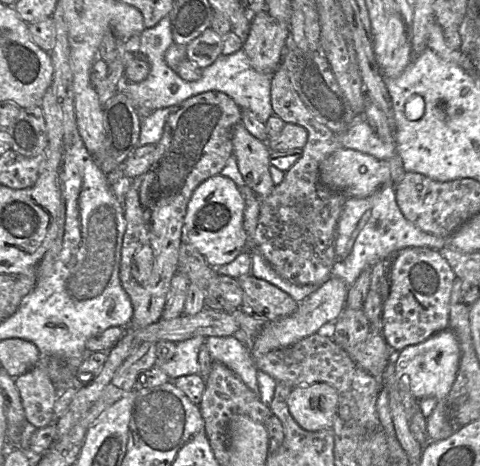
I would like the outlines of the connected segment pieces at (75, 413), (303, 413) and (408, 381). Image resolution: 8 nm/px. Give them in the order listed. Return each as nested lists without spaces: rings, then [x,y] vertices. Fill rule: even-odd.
[[[207,91],[171,107],[171,112],[165,123],[161,140],[156,145],[154,160],[149,170],[144,174],[130,180],[125,186],[123,198],[126,230],[123,237],[120,280],[124,290],[129,295],[133,306],[133,317],[126,327],[124,335],[118,343],[107,352],[107,358],[95,378],[86,386],[81,387],[75,394],[67,411],[55,420],[57,430],[56,440],[66,435],[71,428],[81,419],[92,404],[99,398],[105,387],[111,382],[115,373],[125,361],[141,345],[137,343],[137,333],[158,322],[167,301],[171,286],[171,280],[178,271],[179,249],[182,243],[183,226],[188,203],[196,188],[212,176],[221,173],[229,157],[233,154],[233,129],[241,122],[241,108],[227,94],[220,91]],[[144,245],[151,247],[153,251],[153,268],[146,283],[139,284],[132,275],[132,260],[134,254]]]
[[[317,382],[292,389],[288,408],[295,421],[307,431],[333,427],[339,395],[329,383]]]
[[[450,329],[442,330],[419,344],[405,347],[396,353],[396,376],[399,387],[417,399],[446,399],[458,373],[460,356],[459,340]]]

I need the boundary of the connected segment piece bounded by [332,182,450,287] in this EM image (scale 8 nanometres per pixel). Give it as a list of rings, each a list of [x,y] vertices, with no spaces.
[[[389,182],[368,197],[347,197],[337,225],[332,276],[343,279],[351,287],[363,271],[380,261],[393,260],[406,248],[426,247],[439,251],[446,245],[450,245],[450,237],[440,238],[424,232],[404,217],[396,202],[395,185]]]

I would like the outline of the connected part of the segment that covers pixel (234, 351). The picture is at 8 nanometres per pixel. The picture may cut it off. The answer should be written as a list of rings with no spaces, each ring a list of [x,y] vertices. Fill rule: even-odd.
[[[233,335],[226,337],[206,337],[212,361],[218,361],[237,373],[243,382],[260,398],[257,381],[258,368],[245,344]]]

